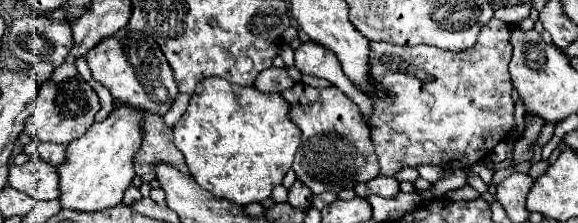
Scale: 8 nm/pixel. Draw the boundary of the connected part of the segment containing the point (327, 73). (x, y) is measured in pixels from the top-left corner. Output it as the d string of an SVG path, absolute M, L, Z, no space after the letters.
M306 42L294 52L294 58L296 58L296 68L302 74L330 80L336 88L340 88L344 94L348 94L356 104L364 104L366 100L370 100L370 98L366 98L364 92L360 92L356 86L352 86L352 82L344 76L338 58L334 58L334 54L330 50L324 50L324 46L320 46L316 42Z

